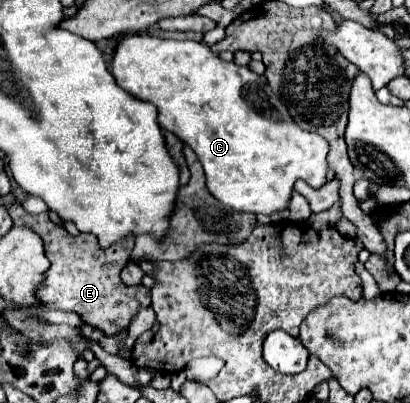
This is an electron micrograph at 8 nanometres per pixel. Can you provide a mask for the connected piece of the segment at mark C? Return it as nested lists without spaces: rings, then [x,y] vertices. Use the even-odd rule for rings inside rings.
[[[126,34],[116,44],[110,70],[120,88],[140,100],[152,102],[158,108],[160,128],[176,134],[196,152],[204,168],[210,194],[224,206],[230,206],[238,212],[272,214],[288,206],[292,184],[296,180],[302,178],[312,188],[320,188],[326,182],[328,142],[318,134],[298,128],[292,122],[287,106],[272,94],[264,76],[254,74],[248,70],[248,66],[236,66],[234,62],[220,60],[208,44],[196,40],[158,38],[150,34]],[[264,98],[268,98],[268,102],[279,113],[280,122],[272,122],[272,118],[264,118],[264,114],[260,114],[260,106],[256,106],[256,102],[262,102]]]

